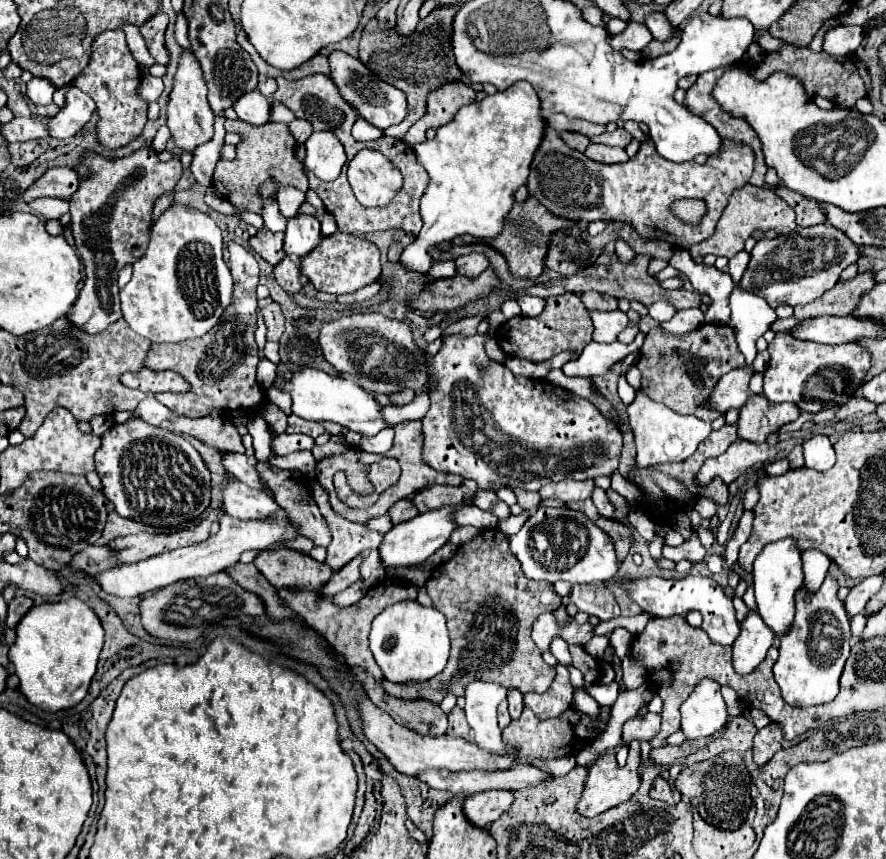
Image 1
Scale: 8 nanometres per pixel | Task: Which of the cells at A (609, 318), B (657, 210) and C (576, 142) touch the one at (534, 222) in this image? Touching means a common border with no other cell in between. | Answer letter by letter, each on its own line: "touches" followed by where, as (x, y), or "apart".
A: apart
B: touches (551, 211)
C: apart

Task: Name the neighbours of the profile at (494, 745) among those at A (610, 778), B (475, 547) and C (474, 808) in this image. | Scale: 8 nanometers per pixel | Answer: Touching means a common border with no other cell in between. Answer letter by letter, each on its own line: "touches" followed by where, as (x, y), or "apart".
A: apart
B: touches (485, 681)
C: apart

